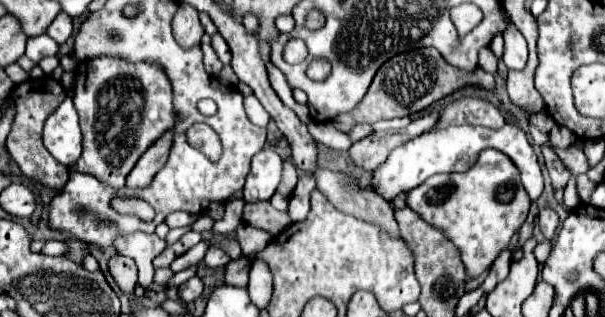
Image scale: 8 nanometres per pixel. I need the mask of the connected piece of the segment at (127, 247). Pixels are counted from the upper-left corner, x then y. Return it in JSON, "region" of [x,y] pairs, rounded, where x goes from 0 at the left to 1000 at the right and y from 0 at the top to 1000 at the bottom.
{"region":[[[218,732],[208,744],[195,744],[188,757],[188,782],[198,801],[208,801],[221,814],[228,839],[228,896],[245,921],[251,902],[251,820],[274,782],[271,754],[263,751],[258,738],[238,738],[238,732]]]}

